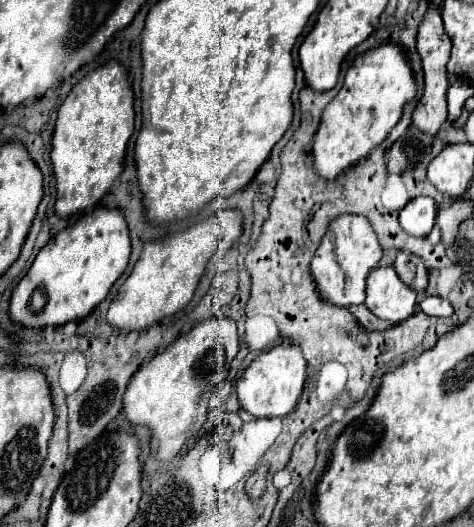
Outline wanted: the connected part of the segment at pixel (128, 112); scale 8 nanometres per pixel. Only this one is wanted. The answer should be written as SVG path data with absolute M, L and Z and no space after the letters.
M108 61L90 71L58 109L52 139L52 167L56 177L56 215L68 217L92 209L122 173L128 139L134 133L134 93L128 71L120 61Z

